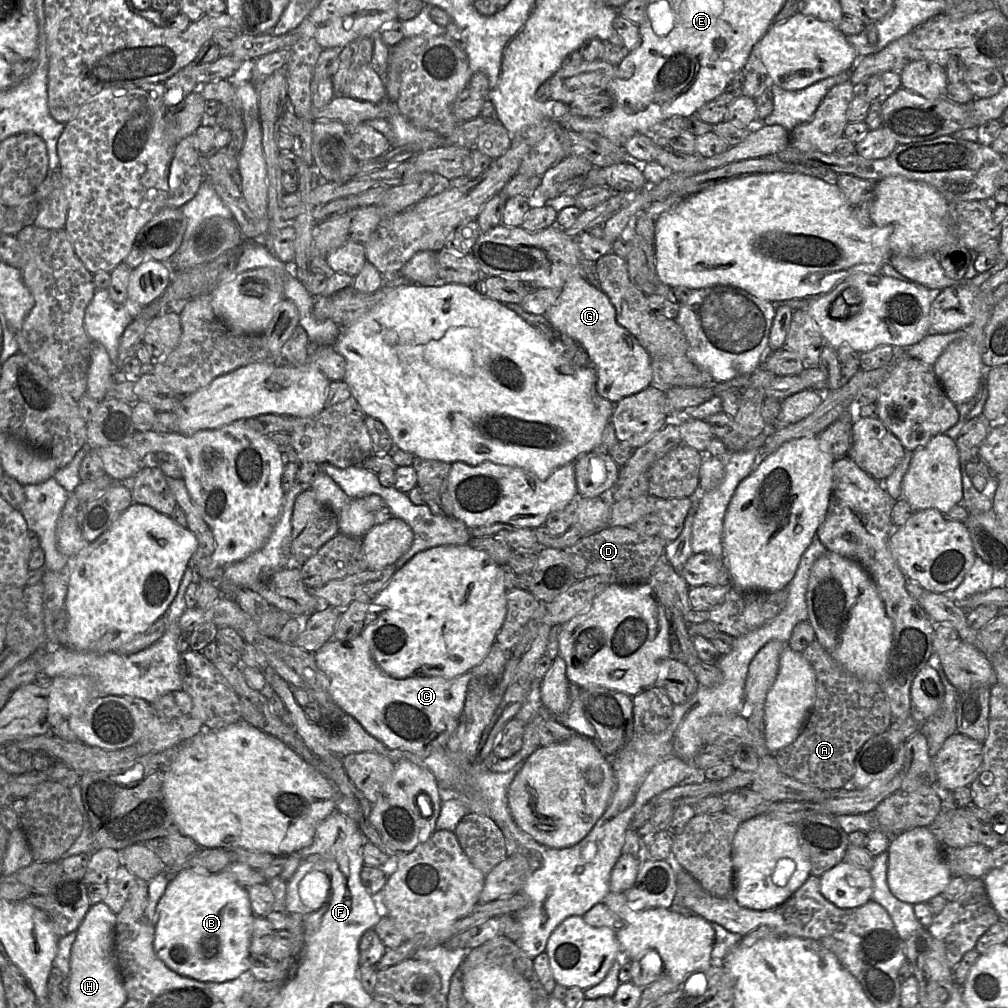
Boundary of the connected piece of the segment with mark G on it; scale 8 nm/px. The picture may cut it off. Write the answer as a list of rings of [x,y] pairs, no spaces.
[[[588,232],[575,237],[583,259],[572,281],[566,281],[558,300],[545,314],[554,329],[569,336],[587,352],[596,371],[596,390],[600,397],[616,404],[621,399],[636,394],[651,385],[651,357],[638,340],[616,321],[616,310],[599,288],[595,262],[612,253],[612,243],[594,238]]]

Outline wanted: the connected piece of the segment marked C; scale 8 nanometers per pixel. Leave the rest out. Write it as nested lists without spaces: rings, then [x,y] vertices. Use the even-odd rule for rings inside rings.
[[[361,635],[341,641],[330,639],[313,653],[318,668],[328,678],[329,694],[333,701],[388,748],[406,750],[424,757],[437,748],[445,747],[463,711],[470,673],[452,679],[439,676],[393,678],[377,666]]]

